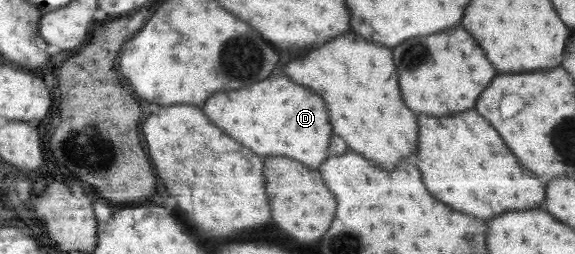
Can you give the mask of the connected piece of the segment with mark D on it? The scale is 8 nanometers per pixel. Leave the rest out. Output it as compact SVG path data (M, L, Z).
M288 78L264 80L250 88L214 94L204 104L204 114L208 114L216 126L228 130L236 142L244 142L244 146L260 156L288 156L312 168L320 166L328 156L332 126L324 100Z

